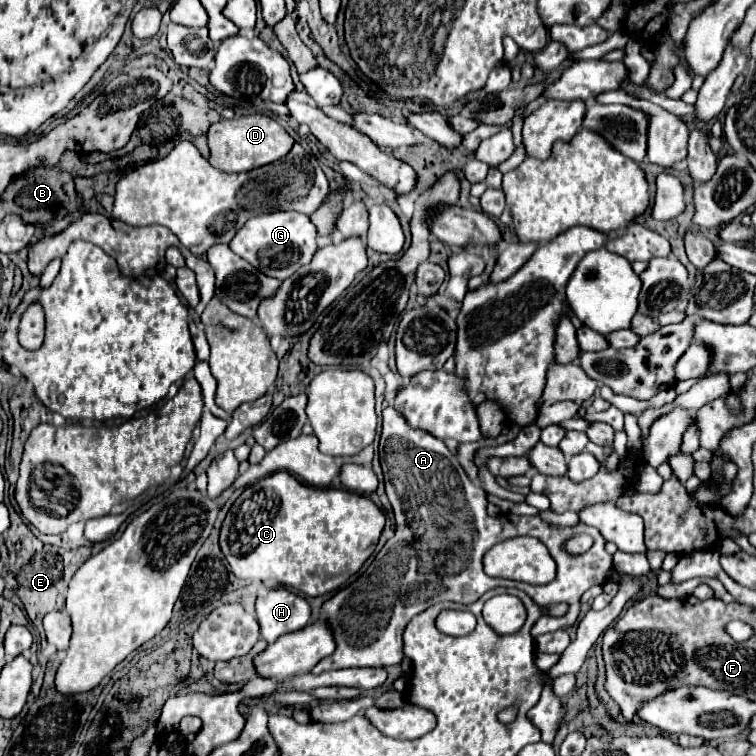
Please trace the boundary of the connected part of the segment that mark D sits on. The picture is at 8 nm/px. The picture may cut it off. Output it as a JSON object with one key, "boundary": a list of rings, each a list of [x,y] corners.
{"boundary":[[[243,115],[235,119],[221,119],[207,131],[211,157],[209,163],[219,171],[251,171],[285,157],[293,147],[293,137],[269,115]]]}

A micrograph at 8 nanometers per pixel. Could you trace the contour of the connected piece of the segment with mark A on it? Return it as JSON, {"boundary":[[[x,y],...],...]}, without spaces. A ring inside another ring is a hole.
{"boundary":[[[385,407],[383,409],[383,433],[381,433],[381,443],[379,443],[379,455],[381,455],[381,467],[385,475],[385,491],[387,497],[393,505],[395,513],[395,535],[385,543],[385,547],[375,555],[371,565],[363,575],[359,575],[357,581],[341,589],[337,595],[333,595],[325,605],[323,605],[323,615],[327,617],[329,625],[333,625],[333,635],[337,639],[337,649],[331,657],[325,657],[319,661],[319,665],[311,671],[315,675],[327,671],[327,669],[347,669],[347,667],[391,667],[391,665],[401,665],[403,661],[403,631],[409,621],[425,611],[427,607],[439,603],[439,601],[455,601],[469,605],[477,601],[483,593],[487,593],[493,587],[505,585],[505,587],[517,587],[525,591],[535,603],[569,603],[571,609],[565,617],[553,619],[553,617],[541,617],[537,621],[537,627],[531,629],[531,637],[537,639],[549,631],[565,629],[571,627],[581,611],[581,595],[593,587],[593,585],[603,585],[607,571],[611,569],[611,557],[603,549],[605,541],[601,533],[593,527],[587,527],[579,523],[577,527],[551,527],[539,517],[517,517],[517,515],[501,515],[501,517],[489,517],[485,507],[487,507],[487,497],[481,487],[473,485],[469,477],[465,475],[463,467],[459,465],[457,457],[445,447],[443,441],[435,439],[429,433],[423,431],[413,431],[405,419],[393,409]],[[577,533],[587,533],[593,537],[593,547],[583,553],[583,555],[571,555],[563,549],[567,543],[567,537],[575,537]],[[521,535],[531,535],[539,539],[551,553],[551,557],[557,563],[557,577],[547,583],[547,585],[525,585],[519,581],[501,581],[493,579],[483,571],[483,553],[491,549],[491,545],[497,545],[505,539],[511,537],[521,537]]]}

